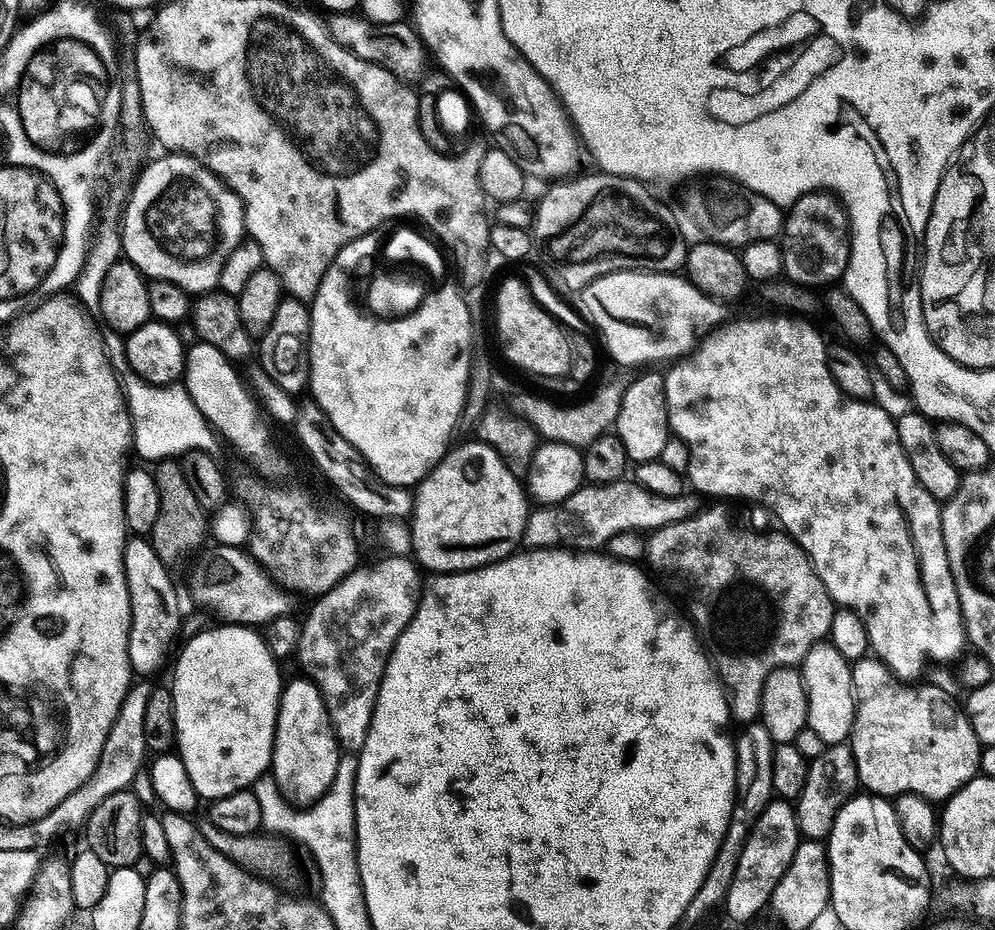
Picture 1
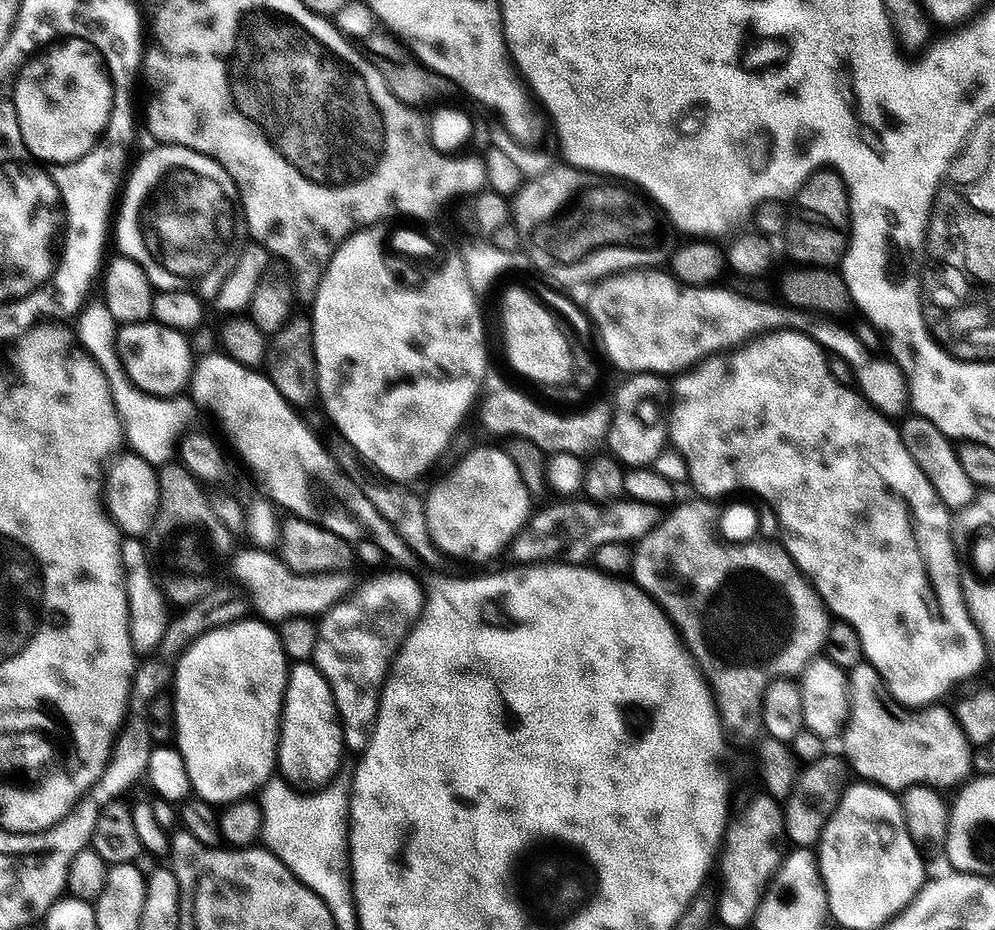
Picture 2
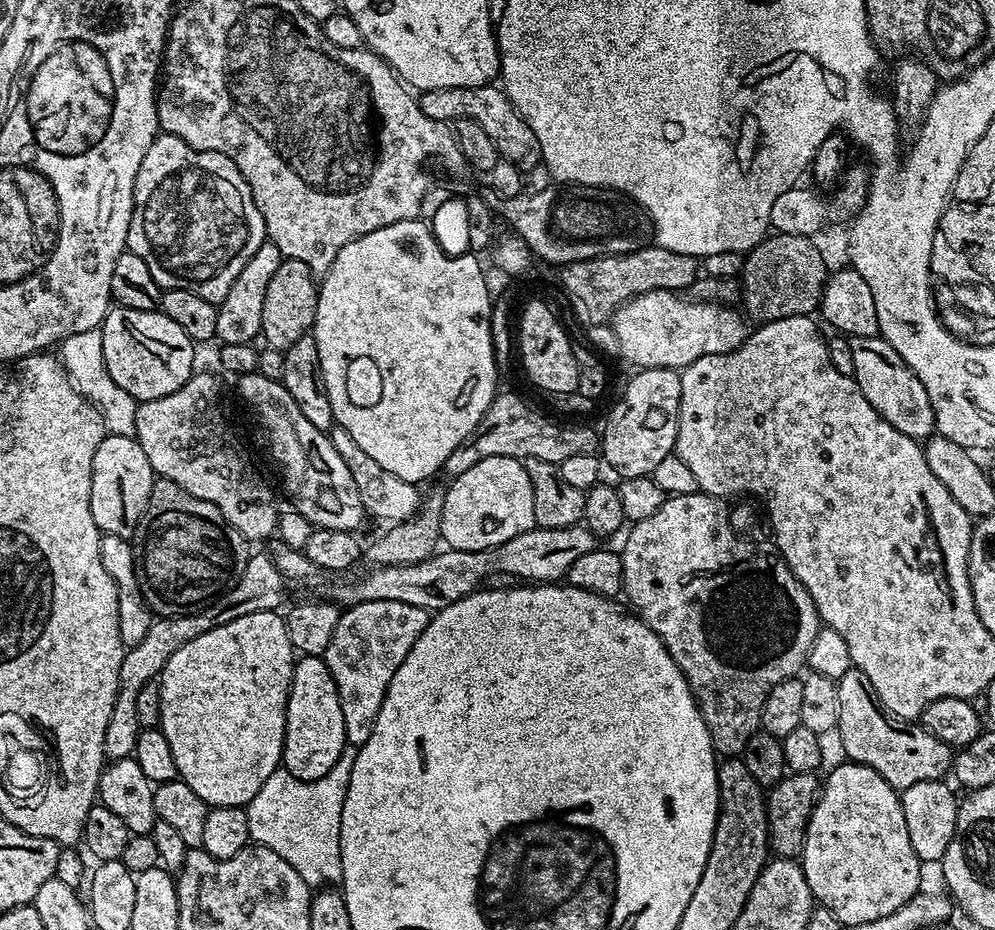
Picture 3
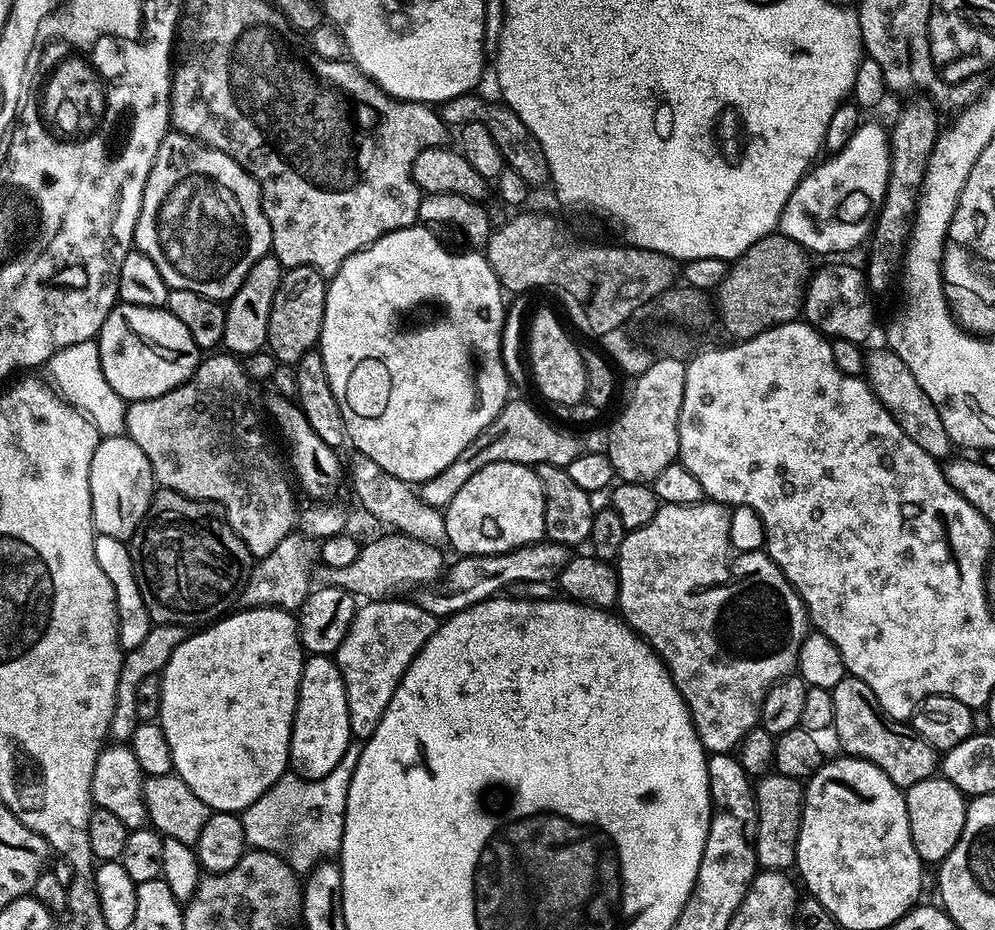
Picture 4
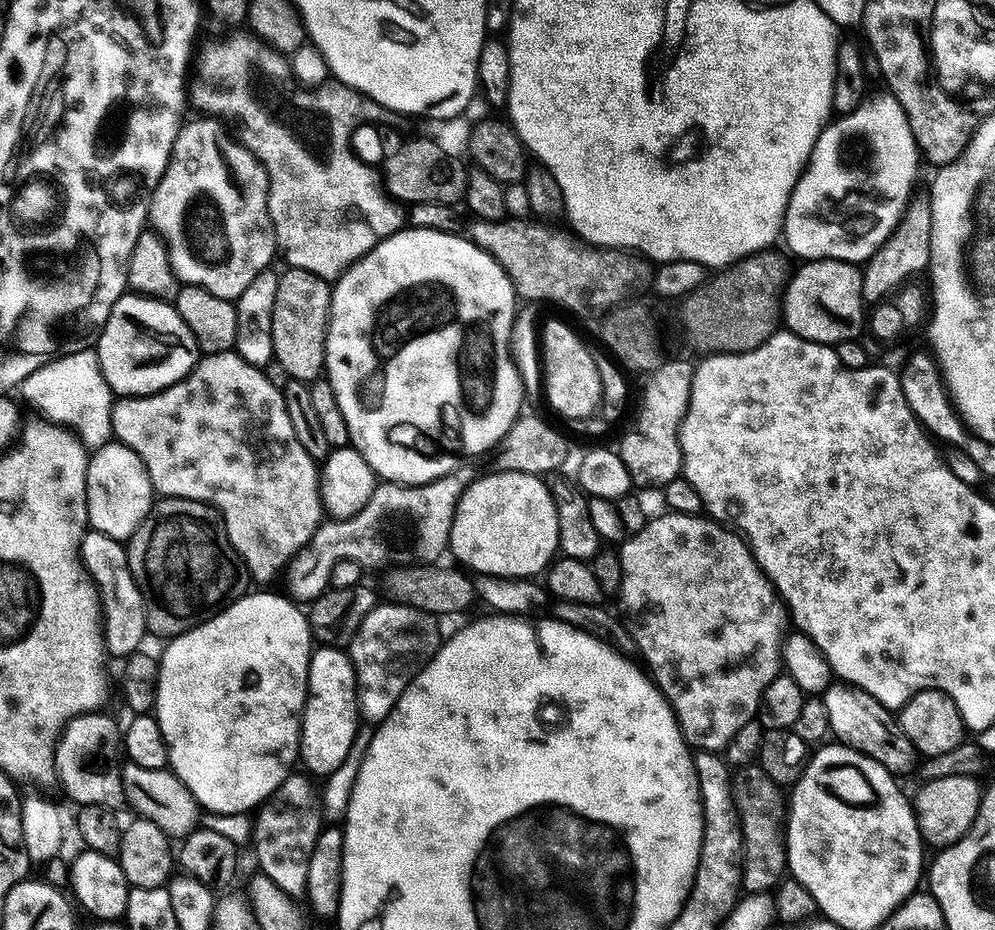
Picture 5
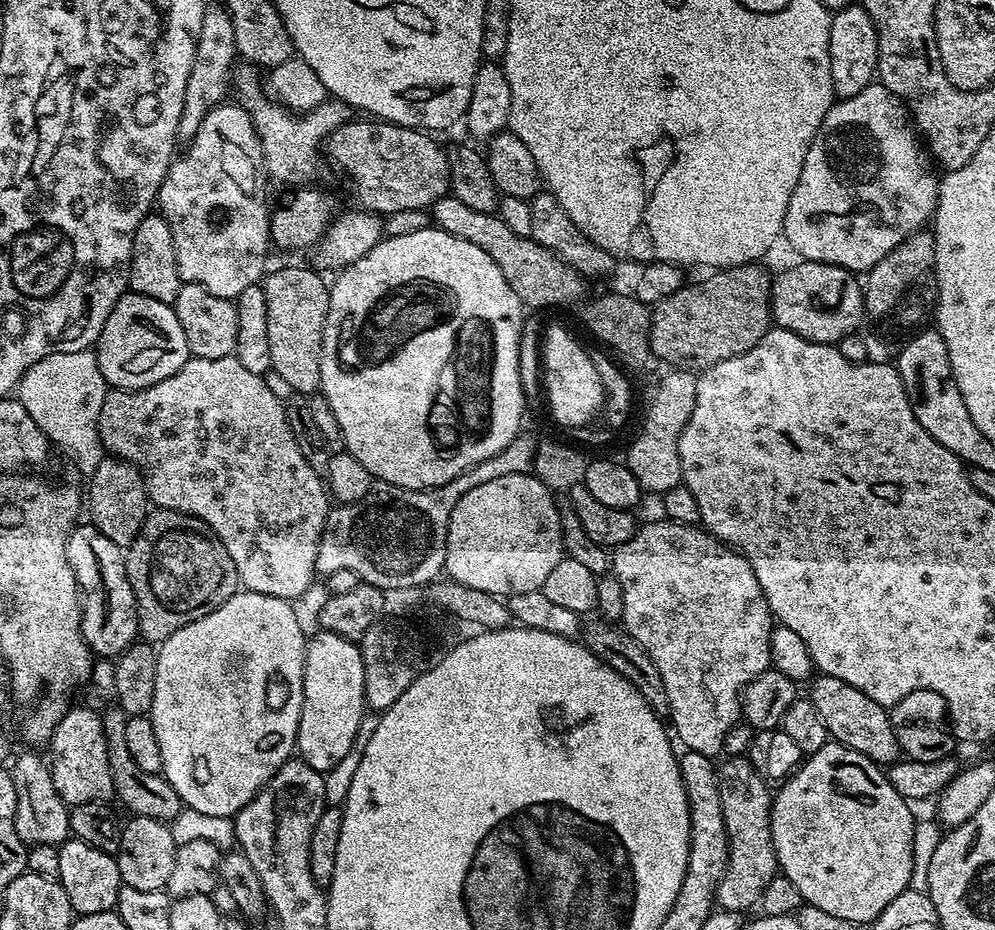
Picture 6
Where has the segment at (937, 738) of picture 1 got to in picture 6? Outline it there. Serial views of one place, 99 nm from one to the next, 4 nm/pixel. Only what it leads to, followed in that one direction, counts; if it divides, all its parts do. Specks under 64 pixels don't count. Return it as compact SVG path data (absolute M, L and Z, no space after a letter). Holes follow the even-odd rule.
M820 674L811 681L810 687L814 710L818 710L818 718L822 718L829 737L835 743L844 744L881 766L894 764L901 759L898 738L894 738L894 730L888 717L889 709L885 705L874 702L874 698L862 694L862 690L842 682L842 678Z

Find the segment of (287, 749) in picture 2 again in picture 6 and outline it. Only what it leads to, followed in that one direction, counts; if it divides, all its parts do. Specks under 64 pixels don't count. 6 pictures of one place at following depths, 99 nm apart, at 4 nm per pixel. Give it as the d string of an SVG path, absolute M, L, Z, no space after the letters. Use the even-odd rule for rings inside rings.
M317 631L316 637L308 640L308 653L304 663L304 701L302 702L302 714L300 725L296 735L296 746L299 759L310 765L314 770L328 773L356 744L358 726L362 722L366 711L366 670L360 645L355 640L347 640L334 632Z

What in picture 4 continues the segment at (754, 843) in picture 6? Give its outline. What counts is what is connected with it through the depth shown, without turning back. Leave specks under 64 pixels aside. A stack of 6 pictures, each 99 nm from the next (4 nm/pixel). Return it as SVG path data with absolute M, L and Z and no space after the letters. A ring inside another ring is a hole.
M765 774L755 781L756 793L756 863L770 872L784 872L796 863L796 843L800 815L804 809L801 781L775 774Z

